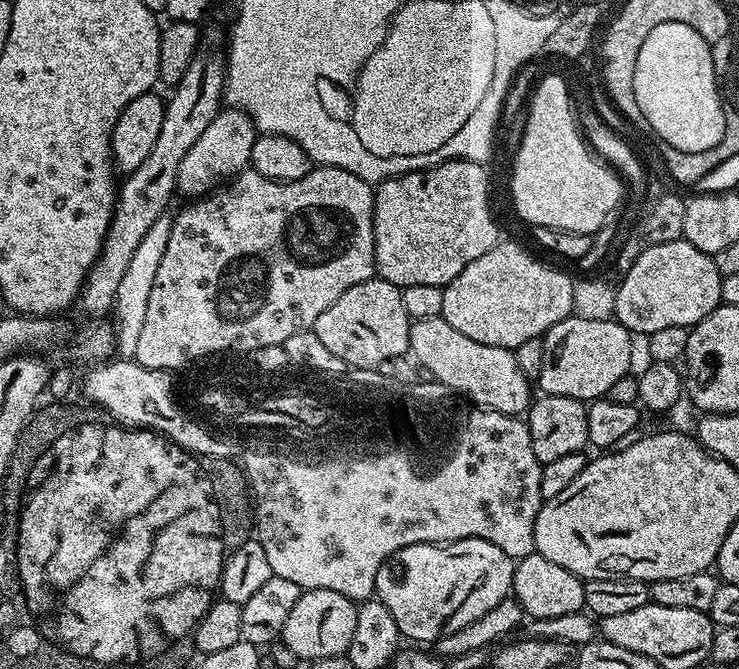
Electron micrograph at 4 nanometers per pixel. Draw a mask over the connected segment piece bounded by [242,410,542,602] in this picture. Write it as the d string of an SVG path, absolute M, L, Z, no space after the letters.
M480 410L473 416L470 434L464 437L455 460L445 471L434 480L421 482L412 475L404 460L374 460L349 466L334 466L333 468L304 468L299 465L278 460L276 456L251 456L250 453L242 458L242 471L247 479L250 495L254 501L254 536L260 541L262 550L266 550L266 562L270 562L272 575L278 578L290 578L301 590L321 588L334 590L354 601L373 599L376 590L376 579L382 562L386 562L398 550L415 544L450 544L454 540L466 538L482 538L486 542L494 542L498 550L506 553L512 561L521 560L536 551L534 542L534 522L538 518L538 510L542 503L542 466L538 458L534 458L534 446L530 446L530 430L520 416L507 416L501 412Z

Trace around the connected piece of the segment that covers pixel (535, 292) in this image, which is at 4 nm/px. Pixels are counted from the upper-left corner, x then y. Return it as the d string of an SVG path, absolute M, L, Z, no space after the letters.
M498 242L482 258L474 258L470 266L458 274L448 284L445 284L442 294L442 310L439 316L454 330L466 334L466 338L474 338L474 342L482 342L486 346L515 349L522 346L522 342L530 342L530 338L541 338L558 322L573 315L572 303L574 302L573 277L566 273L535 260L524 248L516 244Z

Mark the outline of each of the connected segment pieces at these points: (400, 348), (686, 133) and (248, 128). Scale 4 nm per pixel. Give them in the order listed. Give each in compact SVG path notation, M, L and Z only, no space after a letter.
M379 278L350 286L334 306L326 306L326 310L318 314L314 330L320 341L342 358L349 369L376 370L386 358L402 356L409 351L410 321L406 306L402 306L400 289Z
M662 22L646 34L634 66L634 98L650 132L665 140L673 153L680 148L708 148L720 140L720 107L712 78L710 57L698 30Z
M225 107L214 118L214 122L202 130L198 142L190 146L186 158L182 158L182 166L178 166L177 193L181 197L188 196L184 198L207 196L209 192L231 181L232 177L239 176L249 167L257 135L255 122L243 110Z

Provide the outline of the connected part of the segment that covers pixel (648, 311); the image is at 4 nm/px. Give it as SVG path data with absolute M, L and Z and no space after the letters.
M683 238L674 242L641 247L628 272L615 285L616 311L614 319L633 334L647 334L665 326L691 329L714 309L719 308L722 277L711 255L695 248Z

